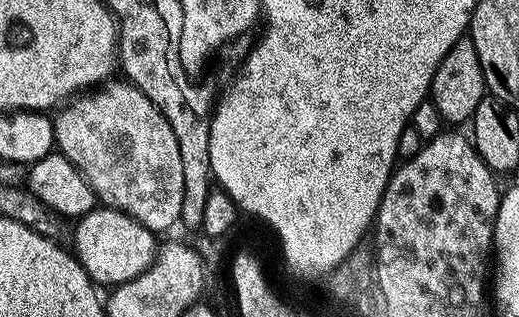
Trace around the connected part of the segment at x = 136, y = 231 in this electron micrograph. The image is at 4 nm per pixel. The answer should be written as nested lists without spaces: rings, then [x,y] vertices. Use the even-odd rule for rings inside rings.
[[[95,207],[88,215],[77,218],[72,229],[72,252],[98,287],[123,285],[136,279],[153,263],[159,248],[159,238],[151,229],[115,209]]]

